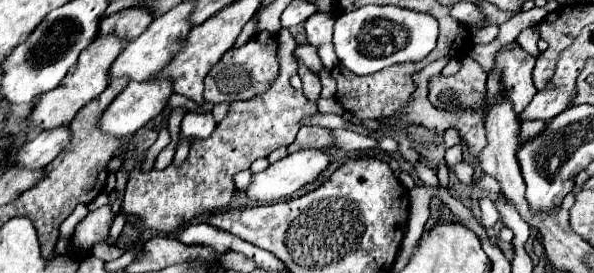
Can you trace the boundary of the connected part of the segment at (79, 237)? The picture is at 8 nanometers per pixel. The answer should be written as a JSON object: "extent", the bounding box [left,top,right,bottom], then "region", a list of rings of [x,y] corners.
{"extent":[73,205,113,251],"region":[[[109,205],[91,211],[75,227],[75,233],[73,233],[73,251],[87,251],[95,243],[107,241],[107,233],[109,233],[111,219],[113,219],[113,211],[111,211]]]}

